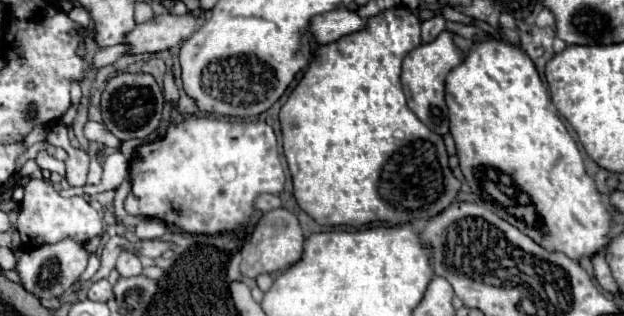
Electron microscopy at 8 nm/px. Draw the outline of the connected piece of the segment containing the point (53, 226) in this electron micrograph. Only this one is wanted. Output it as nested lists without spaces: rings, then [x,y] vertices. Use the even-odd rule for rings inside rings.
[[[32,178],[26,184],[24,200],[20,204],[20,214],[18,214],[18,234],[22,242],[30,242],[30,248],[36,248],[38,244],[56,244],[58,240],[64,240],[66,236],[78,240],[78,242],[88,242],[92,236],[102,234],[102,218],[100,214],[82,198],[82,196],[72,196],[72,198],[62,198],[50,182],[44,178]]]

